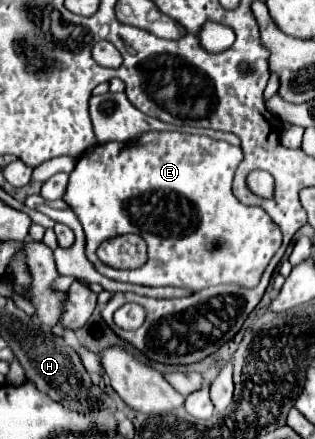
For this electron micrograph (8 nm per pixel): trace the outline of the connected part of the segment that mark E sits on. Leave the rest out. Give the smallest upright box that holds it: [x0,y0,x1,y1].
[63,132,283,292]

